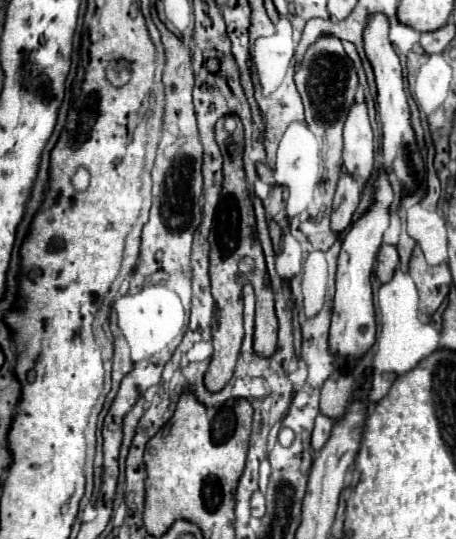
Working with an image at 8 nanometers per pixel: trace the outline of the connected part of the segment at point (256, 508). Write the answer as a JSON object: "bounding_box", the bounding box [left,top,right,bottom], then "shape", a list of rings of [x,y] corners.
{"bounding_box":[251,491,265,519],"shape":[[[255,491],[251,497],[251,515],[257,519],[261,519],[265,515],[265,497],[259,491]]]}

